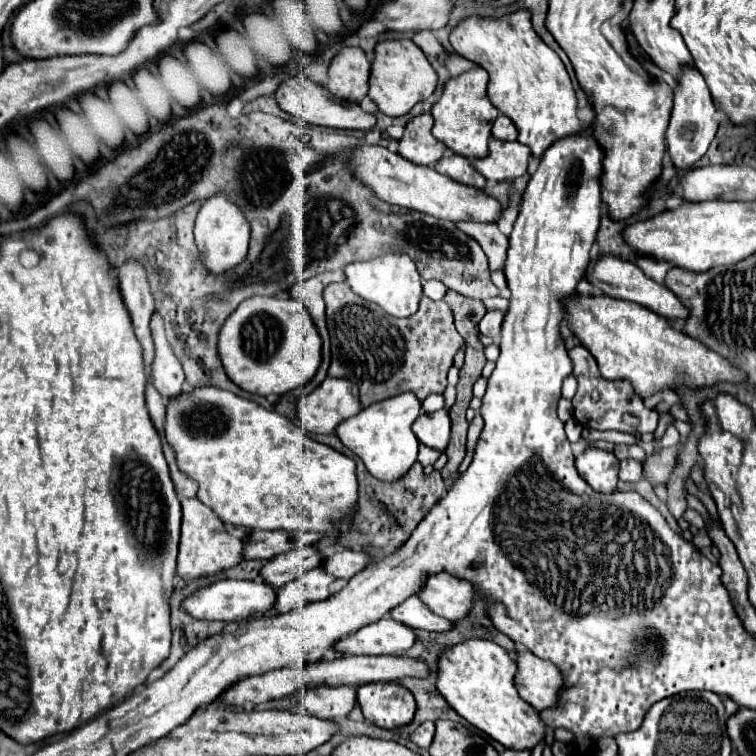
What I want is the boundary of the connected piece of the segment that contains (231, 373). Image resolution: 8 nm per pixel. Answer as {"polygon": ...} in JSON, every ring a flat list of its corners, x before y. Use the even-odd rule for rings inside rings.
{"polygon":[[250,297,224,321,218,335,218,355,226,375,240,389,256,395,284,395,314,377,322,361,322,339,300,301]]}

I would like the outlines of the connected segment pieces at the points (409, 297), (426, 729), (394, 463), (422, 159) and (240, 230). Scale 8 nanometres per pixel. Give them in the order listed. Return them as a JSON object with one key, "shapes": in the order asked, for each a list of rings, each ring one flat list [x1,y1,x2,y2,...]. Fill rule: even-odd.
{"shapes":[[[388,253,374,257,370,261,356,261,350,263,344,269,344,273,346,273,346,283,352,287,356,295,376,303,386,313,394,317,412,317,418,311,418,303,422,299,422,277,418,275,418,269,408,255]],[[426,721,422,723,412,735,410,735,410,741,418,747,428,747,432,743,432,737,434,737,434,723,432,721]],[[400,393,386,401,378,401,362,409,358,415,342,421,342,425,336,429,336,435,352,453,364,461,364,467,376,479,396,481,406,473,406,469,416,463,418,439,412,433,412,423,422,413,420,407,420,401,412,393]],[[418,115,408,121,404,135,398,141,398,153,418,165,434,167,444,157,446,145,432,135,432,115]],[[218,193,216,197,202,203,202,209,196,217,194,239,198,245,200,261,206,267,206,271,220,277,220,275,236,269,246,259,250,225,246,221,246,217,242,215,242,211,224,193]]]}

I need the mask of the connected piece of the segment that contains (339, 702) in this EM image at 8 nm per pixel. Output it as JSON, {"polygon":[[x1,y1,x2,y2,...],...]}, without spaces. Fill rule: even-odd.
{"polygon":[[314,687,304,691,302,707,318,719,346,717,356,705,356,689,350,687]]}

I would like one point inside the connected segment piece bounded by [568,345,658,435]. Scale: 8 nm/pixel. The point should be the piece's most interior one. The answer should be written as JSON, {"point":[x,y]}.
{"point":[598,404]}

